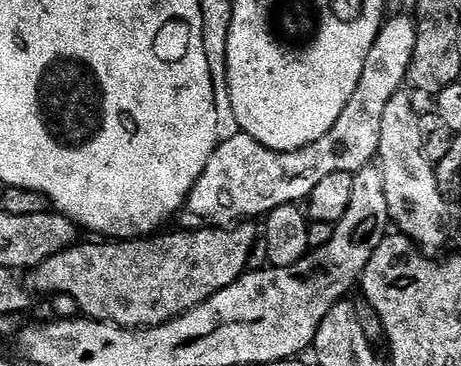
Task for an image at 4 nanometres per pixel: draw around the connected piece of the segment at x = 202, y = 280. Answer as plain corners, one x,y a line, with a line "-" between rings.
241,222
230,228
165,231
138,240
96,242
100,244
77,242
31,269
27,273
26,284
36,294
46,292
69,295
87,319
105,320
119,328
153,328
194,310
194,306
206,302
218,294
218,290
226,290
226,286
244,275
248,267
250,246
254,246
258,238
257,225
255,228
252,224
255,223

